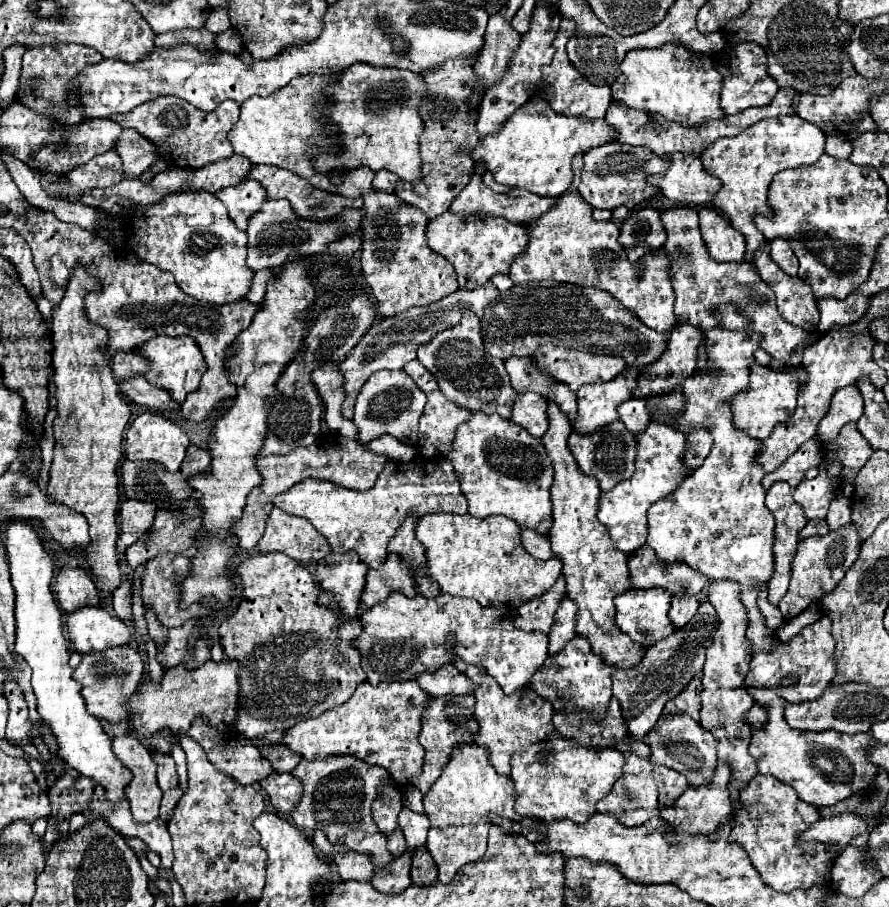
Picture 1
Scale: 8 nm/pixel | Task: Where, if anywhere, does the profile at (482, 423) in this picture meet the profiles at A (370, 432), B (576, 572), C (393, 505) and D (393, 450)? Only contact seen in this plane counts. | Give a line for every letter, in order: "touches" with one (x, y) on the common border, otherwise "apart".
A: apart
B: touches (553, 476)
C: touches (458, 483)
D: apart

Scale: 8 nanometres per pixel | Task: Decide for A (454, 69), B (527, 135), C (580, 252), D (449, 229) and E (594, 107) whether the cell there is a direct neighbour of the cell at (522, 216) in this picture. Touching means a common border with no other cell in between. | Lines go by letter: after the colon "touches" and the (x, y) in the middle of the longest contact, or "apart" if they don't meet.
A: touches (460, 192)
B: touches (533, 193)
C: touches (544, 213)
D: touches (485, 217)
E: apart

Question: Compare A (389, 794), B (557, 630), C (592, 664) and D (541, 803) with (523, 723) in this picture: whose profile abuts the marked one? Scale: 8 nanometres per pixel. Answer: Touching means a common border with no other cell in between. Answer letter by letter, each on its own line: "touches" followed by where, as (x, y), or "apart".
A: apart
B: apart
C: touches (543, 698)
D: touches (536, 756)

